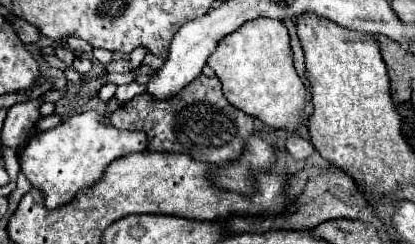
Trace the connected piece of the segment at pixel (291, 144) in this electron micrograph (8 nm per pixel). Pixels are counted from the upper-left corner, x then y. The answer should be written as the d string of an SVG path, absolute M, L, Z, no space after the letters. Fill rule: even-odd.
M292 135L286 139L286 149L288 153L294 157L294 159L308 159L312 153L314 153L314 145L300 137L300 135Z

